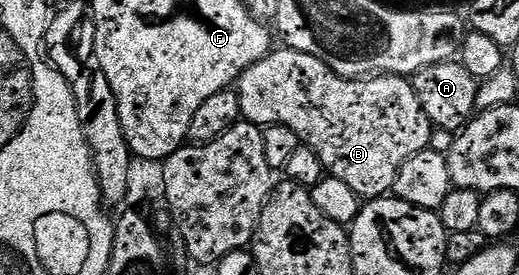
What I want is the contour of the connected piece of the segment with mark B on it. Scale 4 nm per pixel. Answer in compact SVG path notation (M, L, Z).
M273 50L265 59L250 65L250 69L240 74L238 94L241 116L261 129L275 123L294 129L301 144L314 149L325 172L350 185L361 201L387 196L398 177L398 169L402 169L402 165L414 157L414 153L429 150L432 141L433 125L426 117L411 82L398 75L344 79L318 57L301 51L283 50Z

